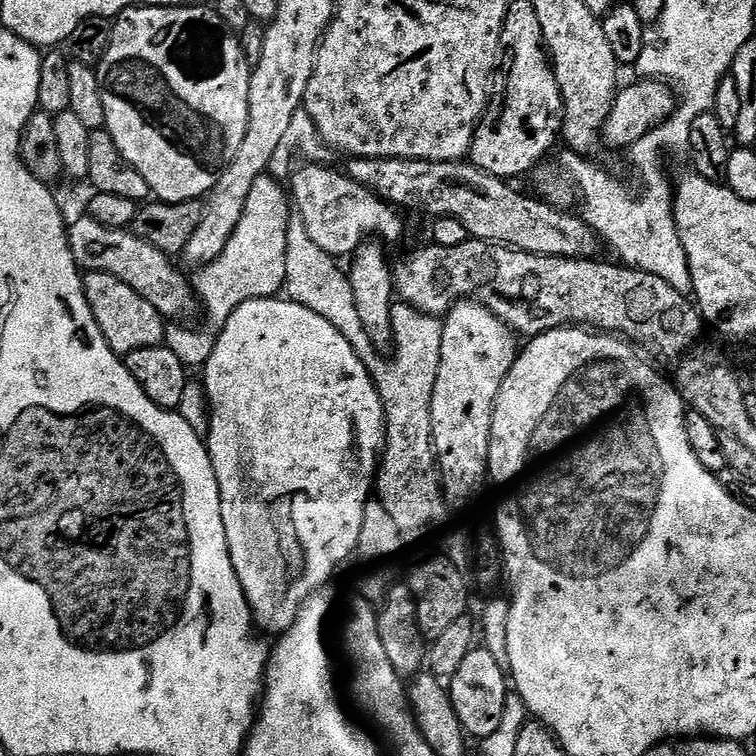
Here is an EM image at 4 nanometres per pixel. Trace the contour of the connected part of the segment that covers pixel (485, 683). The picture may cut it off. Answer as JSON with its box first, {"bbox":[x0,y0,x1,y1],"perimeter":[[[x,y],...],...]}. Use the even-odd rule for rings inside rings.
{"bbox":[450,646,510,738],"perimeter":[[[487,646],[472,648],[462,661],[462,666],[458,666],[458,674],[450,677],[450,691],[454,710],[458,710],[458,718],[469,737],[483,738],[498,730],[502,723],[503,707],[510,693],[510,676],[497,653]]]}

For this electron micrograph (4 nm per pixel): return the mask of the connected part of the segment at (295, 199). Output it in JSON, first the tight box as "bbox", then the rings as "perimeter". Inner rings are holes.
{"bbox":[290,162,403,258],"perimeter":[[[308,162],[303,166],[305,168],[298,169],[292,176],[290,200],[294,208],[301,212],[307,233],[326,254],[348,258],[369,238],[389,242],[403,234],[401,213],[387,200],[381,200],[375,192],[354,182],[343,171],[335,172],[319,163]]]}

